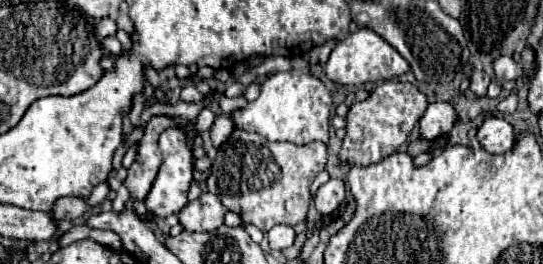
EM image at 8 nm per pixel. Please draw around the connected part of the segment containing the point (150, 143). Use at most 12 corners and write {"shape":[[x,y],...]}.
{"shape":[[153,116],[137,144],[125,186],[143,200],[161,166],[159,134],[179,126],[171,116]]}

